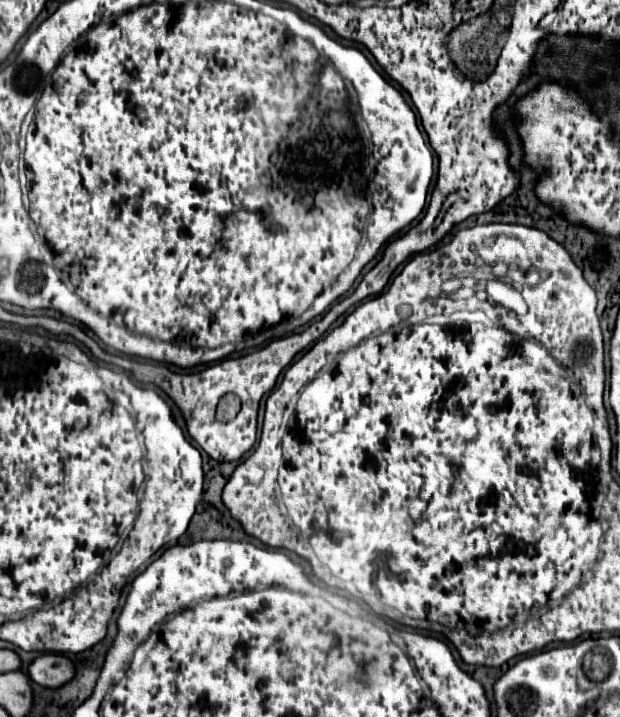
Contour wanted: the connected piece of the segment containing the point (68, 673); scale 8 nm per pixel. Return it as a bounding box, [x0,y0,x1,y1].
[28,654,74,688]

